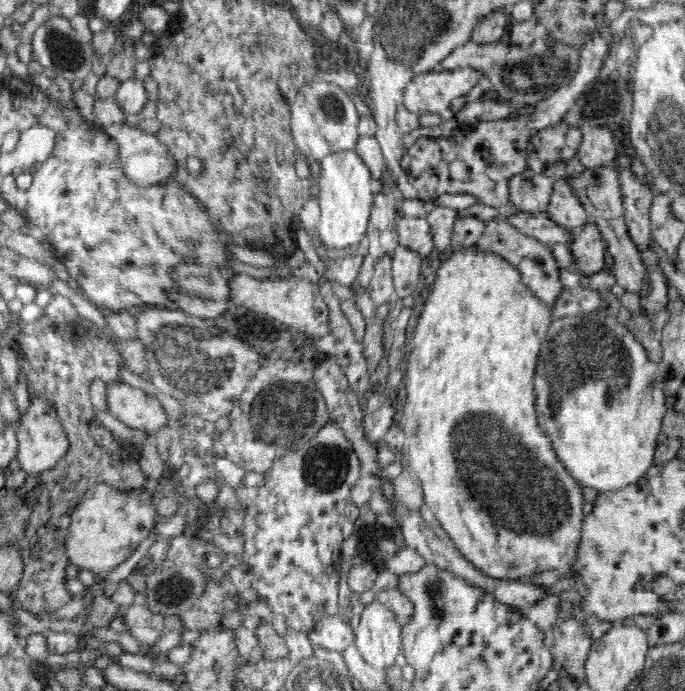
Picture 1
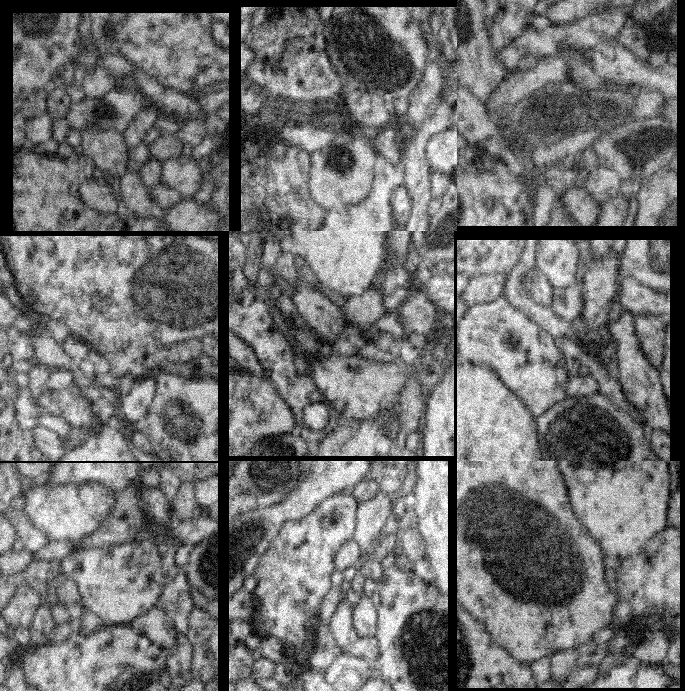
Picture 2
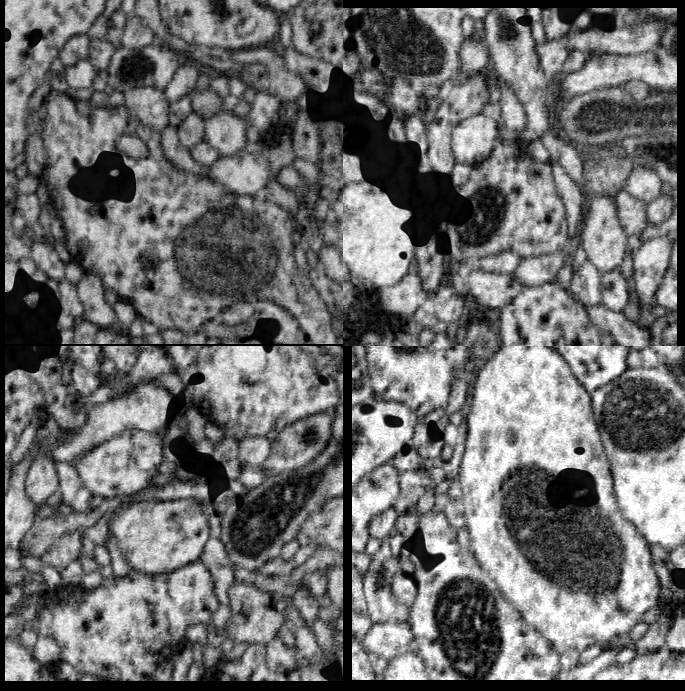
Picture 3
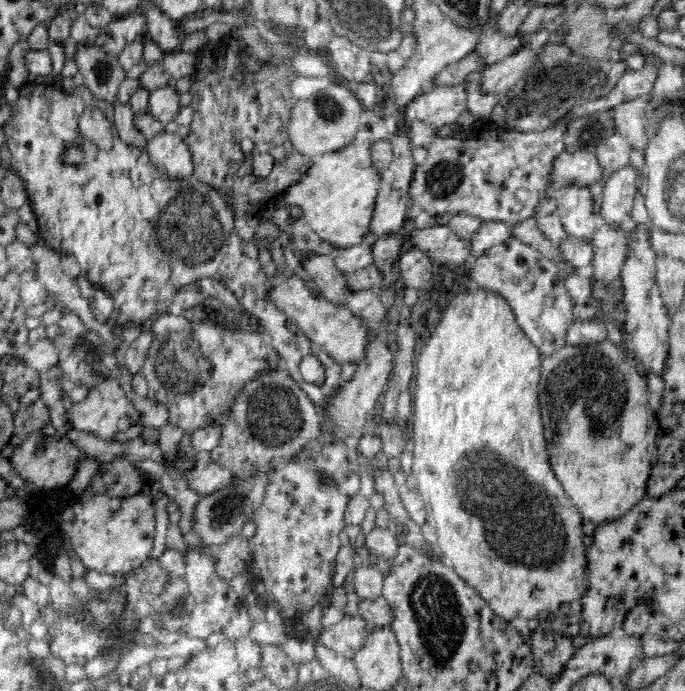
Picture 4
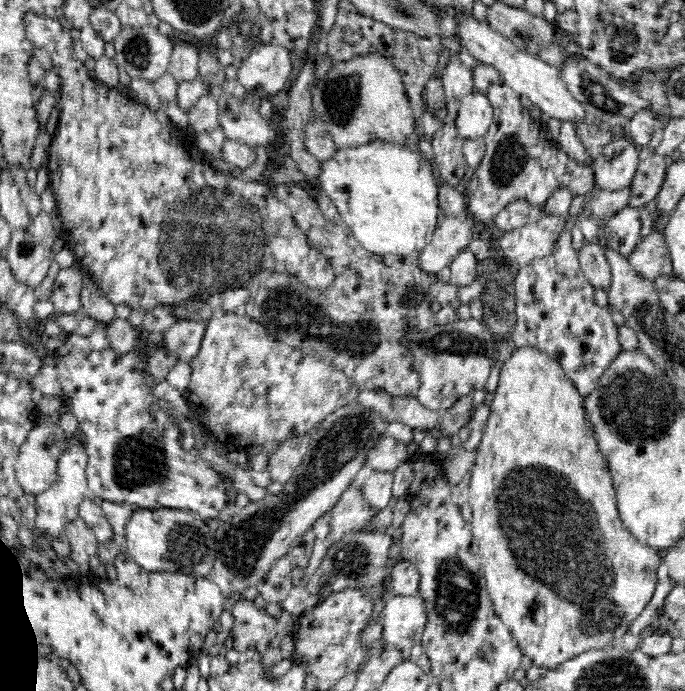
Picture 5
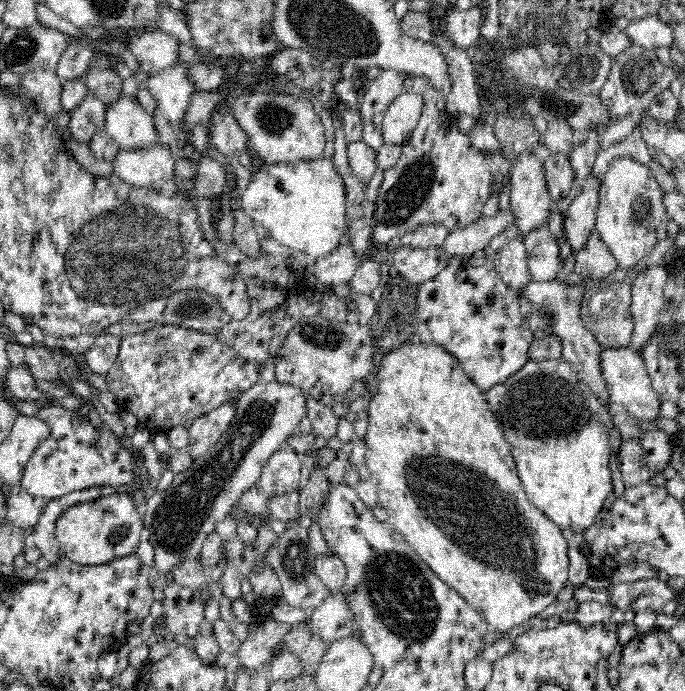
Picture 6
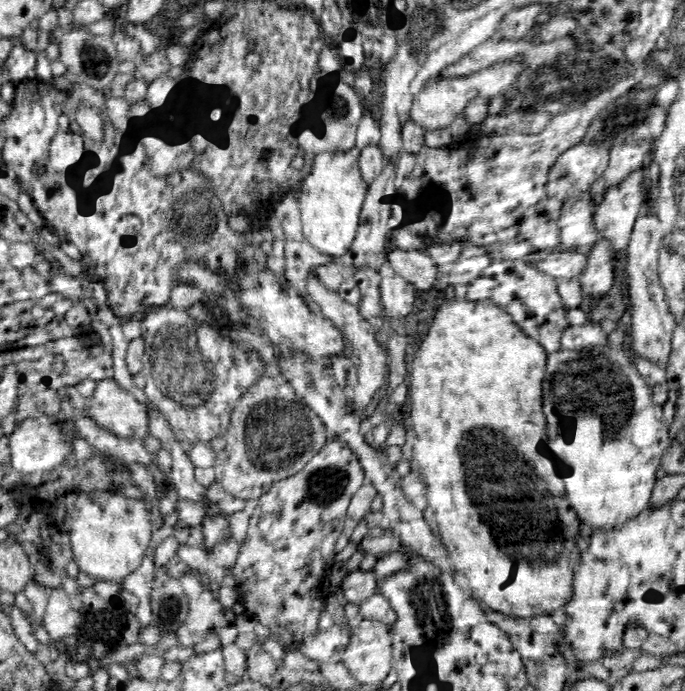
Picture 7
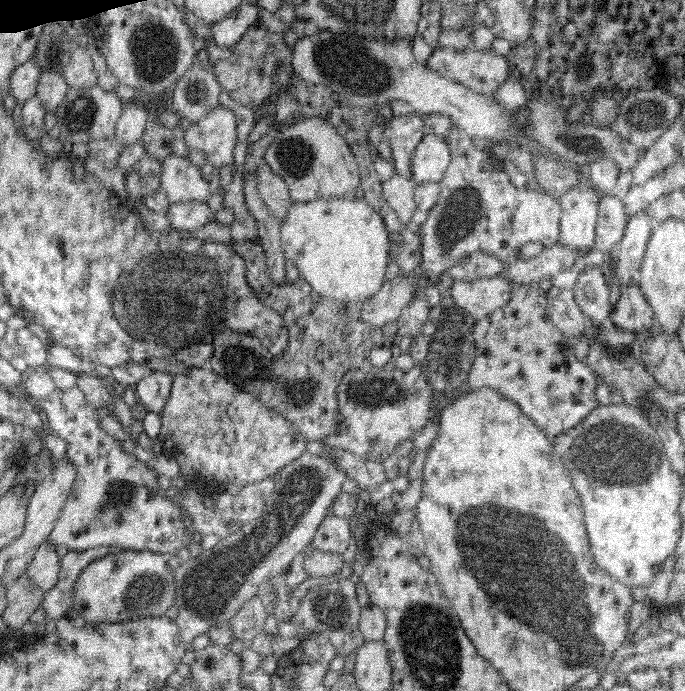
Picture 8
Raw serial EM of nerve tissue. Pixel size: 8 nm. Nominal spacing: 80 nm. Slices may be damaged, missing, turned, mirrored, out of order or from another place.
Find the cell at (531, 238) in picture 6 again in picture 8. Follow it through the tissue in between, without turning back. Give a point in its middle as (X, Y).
(592, 293)

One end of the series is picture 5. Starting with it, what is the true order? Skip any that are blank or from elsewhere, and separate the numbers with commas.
5, 8, 6, 3, 2, 4, 7, 1

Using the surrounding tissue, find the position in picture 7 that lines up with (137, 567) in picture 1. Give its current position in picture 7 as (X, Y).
(137, 579)

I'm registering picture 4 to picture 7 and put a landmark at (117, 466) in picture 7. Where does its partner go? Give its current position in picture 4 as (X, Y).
(116, 470)

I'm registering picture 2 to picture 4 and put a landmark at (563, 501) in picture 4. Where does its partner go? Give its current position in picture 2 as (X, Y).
(577, 532)

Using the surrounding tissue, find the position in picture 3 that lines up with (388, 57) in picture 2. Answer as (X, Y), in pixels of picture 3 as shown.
(417, 40)

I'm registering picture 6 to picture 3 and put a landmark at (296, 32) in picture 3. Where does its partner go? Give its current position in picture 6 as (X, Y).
(200, 22)

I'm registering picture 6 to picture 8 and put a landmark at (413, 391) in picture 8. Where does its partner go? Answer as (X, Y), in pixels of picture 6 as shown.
(366, 346)

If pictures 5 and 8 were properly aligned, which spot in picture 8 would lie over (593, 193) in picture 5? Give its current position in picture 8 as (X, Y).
(560, 242)

